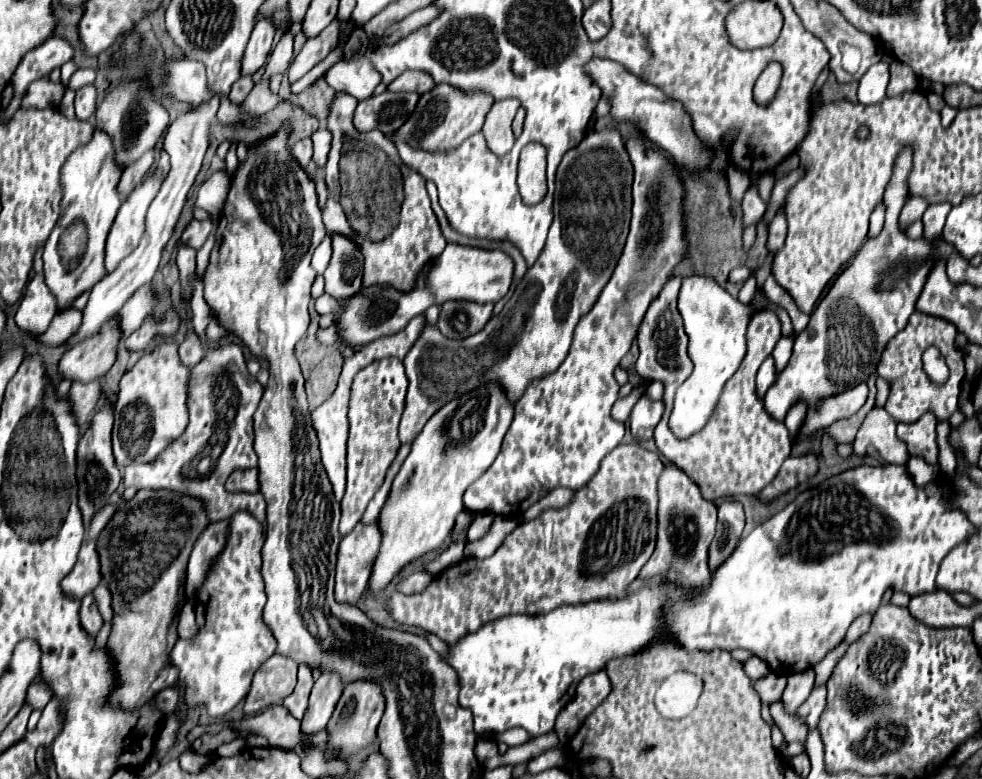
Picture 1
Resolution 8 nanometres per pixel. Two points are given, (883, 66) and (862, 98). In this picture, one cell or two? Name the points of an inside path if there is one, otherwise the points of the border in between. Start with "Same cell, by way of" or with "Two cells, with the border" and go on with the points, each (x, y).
Same cell, by way of (873, 75)

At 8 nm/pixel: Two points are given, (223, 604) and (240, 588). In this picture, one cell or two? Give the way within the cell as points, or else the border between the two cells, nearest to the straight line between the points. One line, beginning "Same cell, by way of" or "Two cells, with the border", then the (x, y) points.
Same cell, by way of (226, 604)

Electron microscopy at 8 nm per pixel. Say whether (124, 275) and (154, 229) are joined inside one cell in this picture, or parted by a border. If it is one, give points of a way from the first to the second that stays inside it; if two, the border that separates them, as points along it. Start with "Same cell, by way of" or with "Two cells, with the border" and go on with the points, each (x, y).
Same cell, by way of (136, 270), (150, 248)

